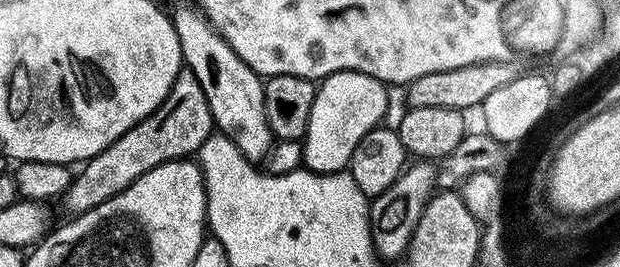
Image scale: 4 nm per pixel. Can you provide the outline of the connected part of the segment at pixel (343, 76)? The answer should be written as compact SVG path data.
M340 70L322 79L317 86L315 103L311 106L311 117L308 121L307 132L301 143L303 147L304 167L318 174L340 173L348 167L355 148L359 148L359 140L367 136L367 132L382 125L385 113L389 110L389 94L386 83L380 78L372 78L362 70Z

